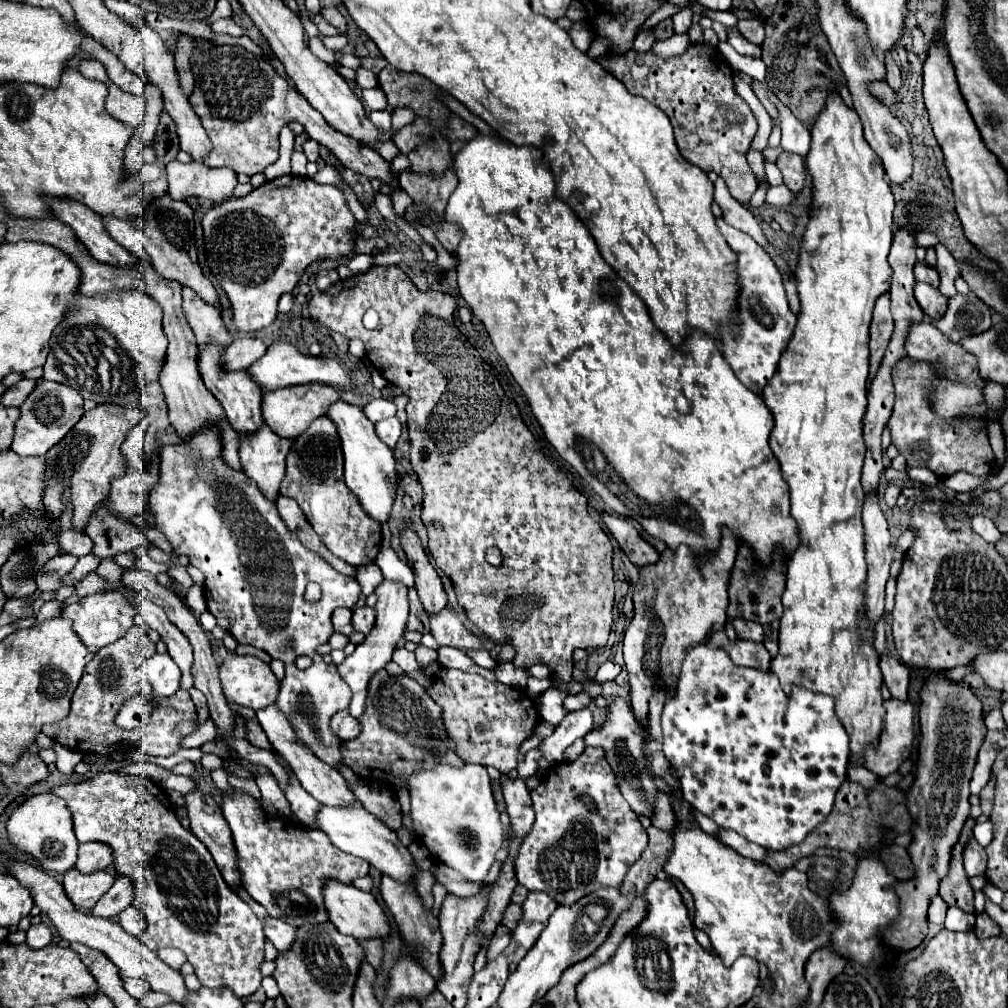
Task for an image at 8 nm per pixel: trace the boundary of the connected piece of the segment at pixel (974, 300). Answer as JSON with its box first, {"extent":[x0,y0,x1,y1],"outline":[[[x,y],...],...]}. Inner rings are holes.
{"extent":[932,293,990,341],"outline":[[[956,293],[950,297],[950,307],[940,321],[932,321],[948,339],[960,341],[970,333],[984,333],[990,327],[990,307],[974,293],[966,297]]]}

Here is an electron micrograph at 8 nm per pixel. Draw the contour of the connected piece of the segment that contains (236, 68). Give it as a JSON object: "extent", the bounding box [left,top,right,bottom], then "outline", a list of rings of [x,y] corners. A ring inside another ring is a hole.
{"extent":[190,45,400,191],"outline":[[[216,45],[208,53],[194,55],[192,61],[196,85],[194,93],[190,95],[190,105],[200,117],[212,141],[212,151],[202,161],[204,165],[230,167],[236,173],[246,175],[262,173],[270,163],[278,159],[280,129],[290,121],[298,121],[300,125],[304,125],[310,139],[316,139],[320,145],[328,147],[344,167],[354,169],[368,179],[378,179],[396,191],[400,189],[388,161],[384,161],[374,149],[358,145],[354,139],[348,139],[346,135],[334,131],[324,121],[324,117],[258,55],[246,51],[244,47]]]}

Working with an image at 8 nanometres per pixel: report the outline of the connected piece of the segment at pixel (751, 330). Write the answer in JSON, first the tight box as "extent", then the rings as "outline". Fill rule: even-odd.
{"extent":[718,219,796,393],"outline":[[[718,219],[718,227],[720,227],[720,231],[722,231],[722,235],[728,239],[728,245],[738,253],[738,281],[740,281],[740,285],[742,285],[742,291],[740,291],[740,297],[738,297],[738,317],[740,317],[740,333],[738,335],[732,335],[732,329],[728,329],[728,325],[726,325],[726,331],[722,331],[722,355],[724,355],[724,359],[730,363],[730,367],[734,369],[734,373],[736,373],[736,377],[750,389],[750,391],[754,391],[754,393],[762,393],[762,389],[766,387],[766,383],[772,379],[772,375],[776,373],[776,367],[778,367],[778,361],[780,361],[780,355],[782,355],[782,351],[784,351],[784,347],[786,347],[786,343],[790,341],[790,337],[792,337],[792,331],[794,331],[794,327],[796,327],[796,315],[788,309],[788,301],[786,301],[786,293],[784,293],[784,285],[782,285],[782,275],[778,273],[778,269],[774,267],[774,263],[772,263],[772,259],[768,257],[768,253],[752,239],[752,237],[748,237],[746,233],[742,233],[742,231],[738,231],[738,229],[734,229],[734,227],[730,227],[724,219]],[[756,303],[758,303],[758,307],[762,307],[762,311],[764,313],[768,313],[770,315],[770,319],[772,319],[772,323],[762,323],[762,319],[760,319],[760,315],[756,317],[754,313],[752,313],[752,309],[756,307]]]}

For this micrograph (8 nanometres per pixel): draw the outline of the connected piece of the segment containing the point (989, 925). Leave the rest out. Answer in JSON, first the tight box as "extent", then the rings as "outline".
{"extent":[974,913,1000,939],"outline":[[[982,913],[982,915],[976,917],[974,933],[976,933],[978,939],[986,939],[986,937],[992,937],[992,935],[1000,935],[1000,927],[986,913]]]}

